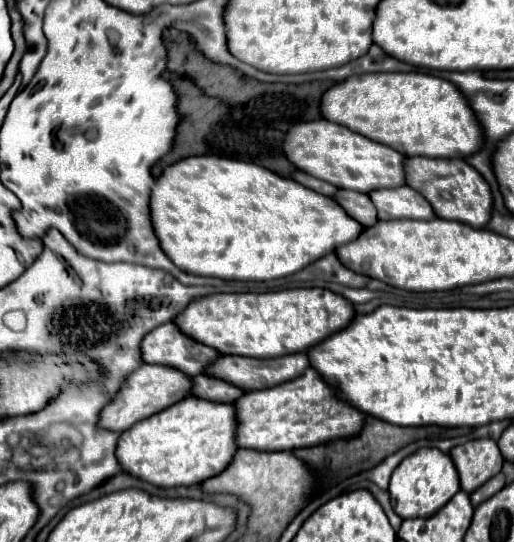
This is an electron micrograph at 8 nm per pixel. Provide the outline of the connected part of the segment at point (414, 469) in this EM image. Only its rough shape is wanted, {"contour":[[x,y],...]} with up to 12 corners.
{"contour":[[423,447],[393,471],[401,519],[435,515],[459,489],[451,457]]}

